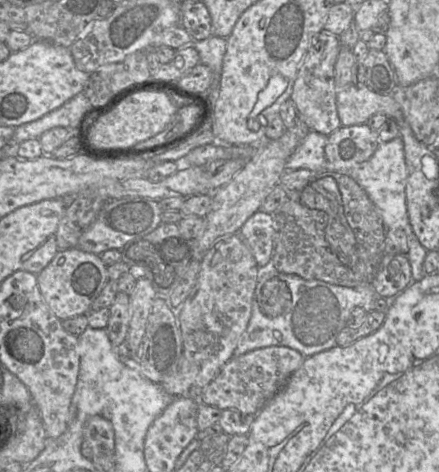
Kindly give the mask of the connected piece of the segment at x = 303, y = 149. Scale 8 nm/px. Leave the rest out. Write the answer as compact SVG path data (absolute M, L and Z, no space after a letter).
M309 131L301 144L286 162L286 170L308 169L316 172L332 172L325 170L325 146L328 136L316 131Z

